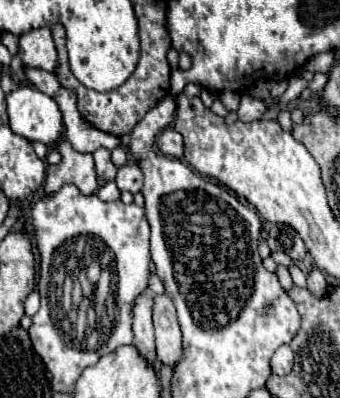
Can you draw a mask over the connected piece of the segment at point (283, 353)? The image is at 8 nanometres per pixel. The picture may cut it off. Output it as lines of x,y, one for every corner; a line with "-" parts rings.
281,346
273,358
271,358
271,366
273,370
291,370
293,368
293,362
295,362
295,354
289,346

